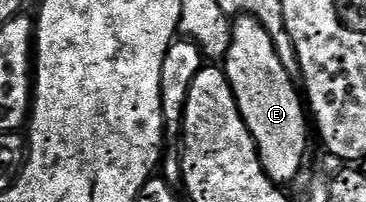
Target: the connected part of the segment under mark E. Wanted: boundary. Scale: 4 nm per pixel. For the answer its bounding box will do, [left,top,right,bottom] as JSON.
[222,16,310,186]

